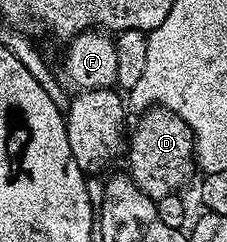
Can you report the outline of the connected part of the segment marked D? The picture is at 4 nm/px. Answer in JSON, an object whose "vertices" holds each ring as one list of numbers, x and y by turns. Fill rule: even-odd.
{"vertices":[[163,107,149,108,137,122,137,129,134,132,132,129,127,140,128,175,133,177,135,186,139,186,139,190,152,200,172,196,195,173,194,134,187,122]]}

